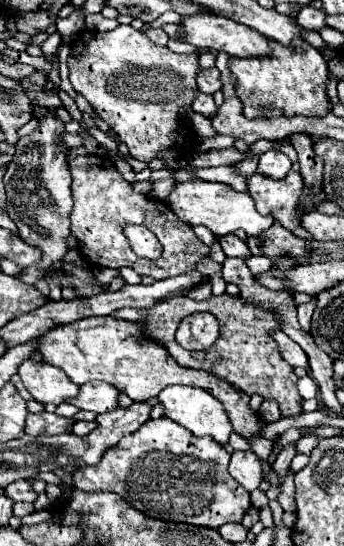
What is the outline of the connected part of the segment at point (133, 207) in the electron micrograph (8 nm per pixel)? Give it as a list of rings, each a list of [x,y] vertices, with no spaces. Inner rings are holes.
[[[67,154],[67,162],[69,162],[69,172],[73,176],[71,194],[75,202],[71,212],[71,234],[81,242],[81,254],[89,258],[87,262],[91,266],[109,266],[109,268],[131,266],[139,276],[165,280],[193,272],[197,262],[201,262],[211,252],[209,246],[205,246],[193,234],[191,226],[181,222],[163,200],[157,198],[151,200],[145,194],[137,194],[109,157],[78,155],[71,158]],[[127,224],[141,224],[149,228],[161,242],[163,254],[157,260],[135,256],[125,236]]]

